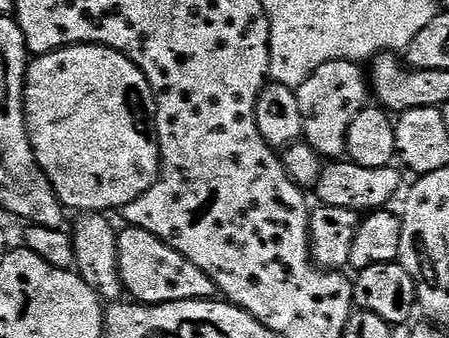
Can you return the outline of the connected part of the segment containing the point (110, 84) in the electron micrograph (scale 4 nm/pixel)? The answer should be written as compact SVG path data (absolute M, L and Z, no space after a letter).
M71 44L68 48L59 48L45 56L30 59L25 70L25 125L35 158L53 187L54 194L66 209L74 208L74 213L109 214L112 213L112 208L124 210L128 204L135 202L135 198L143 195L161 175L161 147L157 144L153 91L143 70L139 70L139 66L135 66L135 62L131 62L131 58L127 58L119 50L104 48L101 44Z

